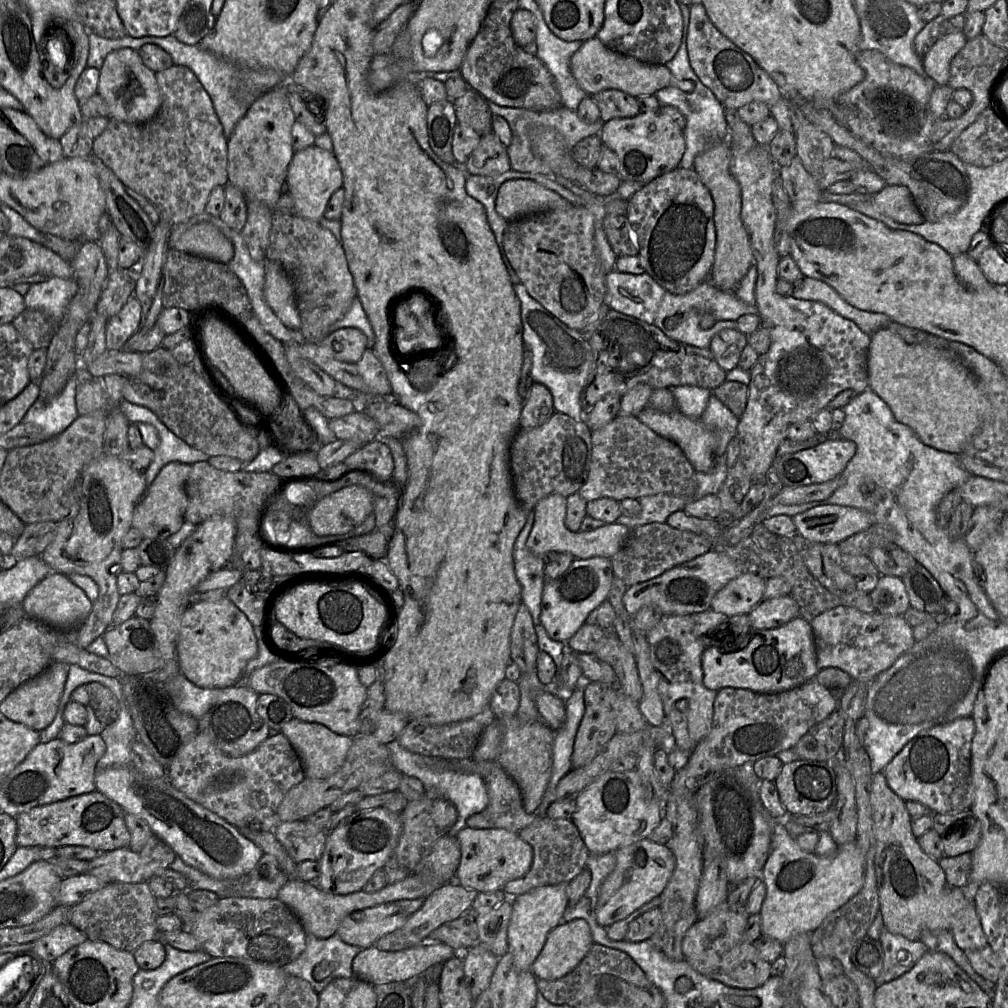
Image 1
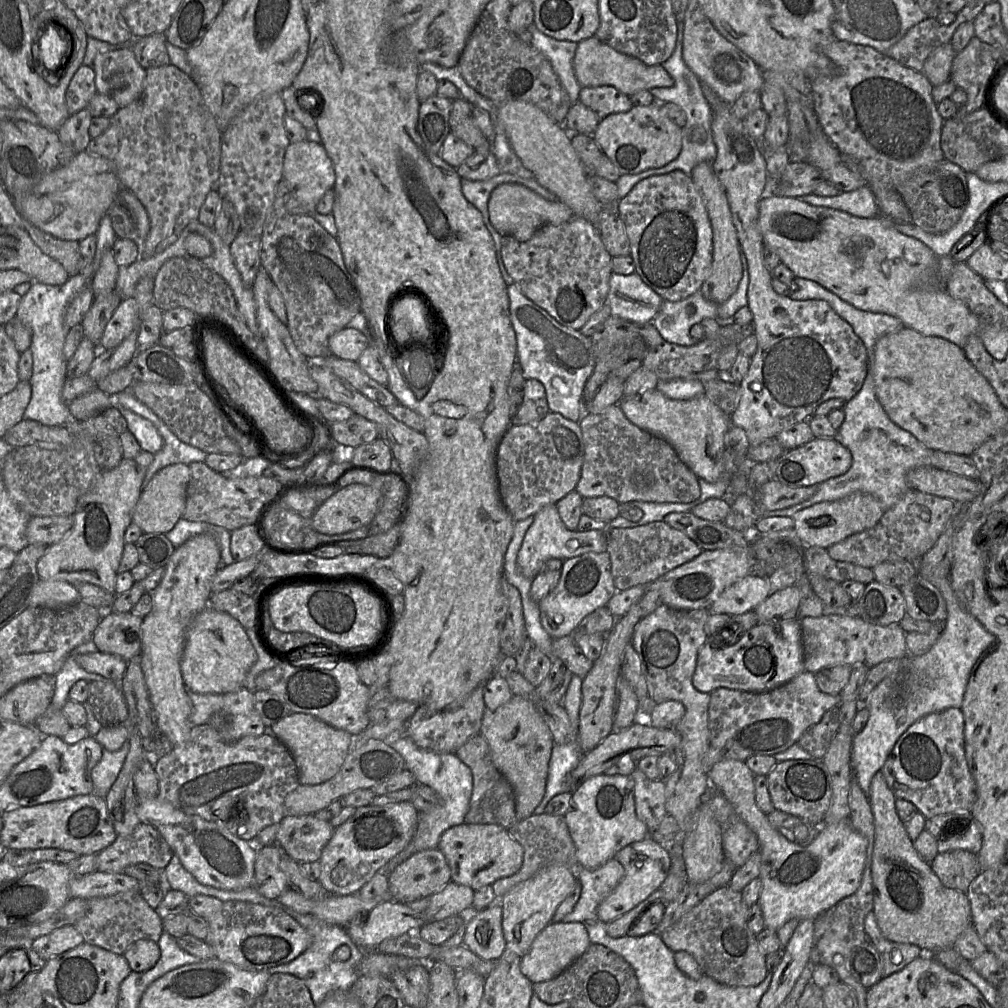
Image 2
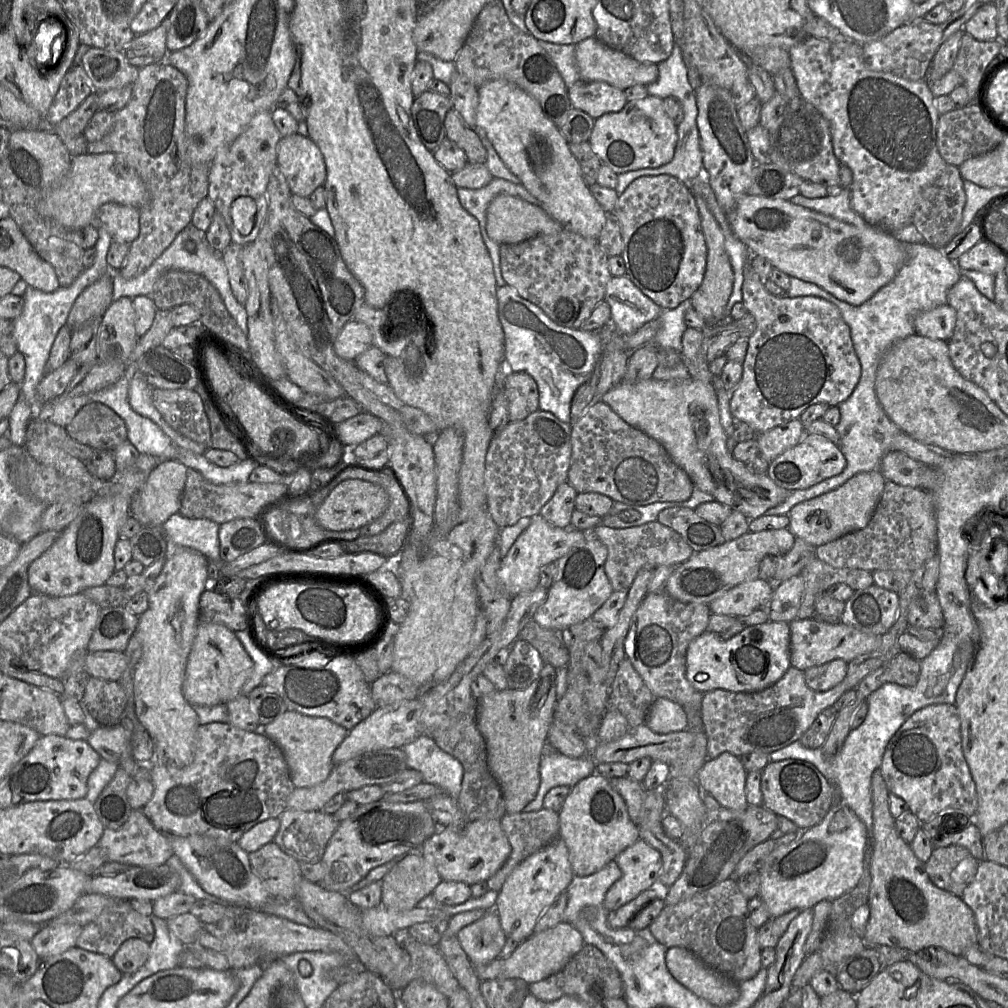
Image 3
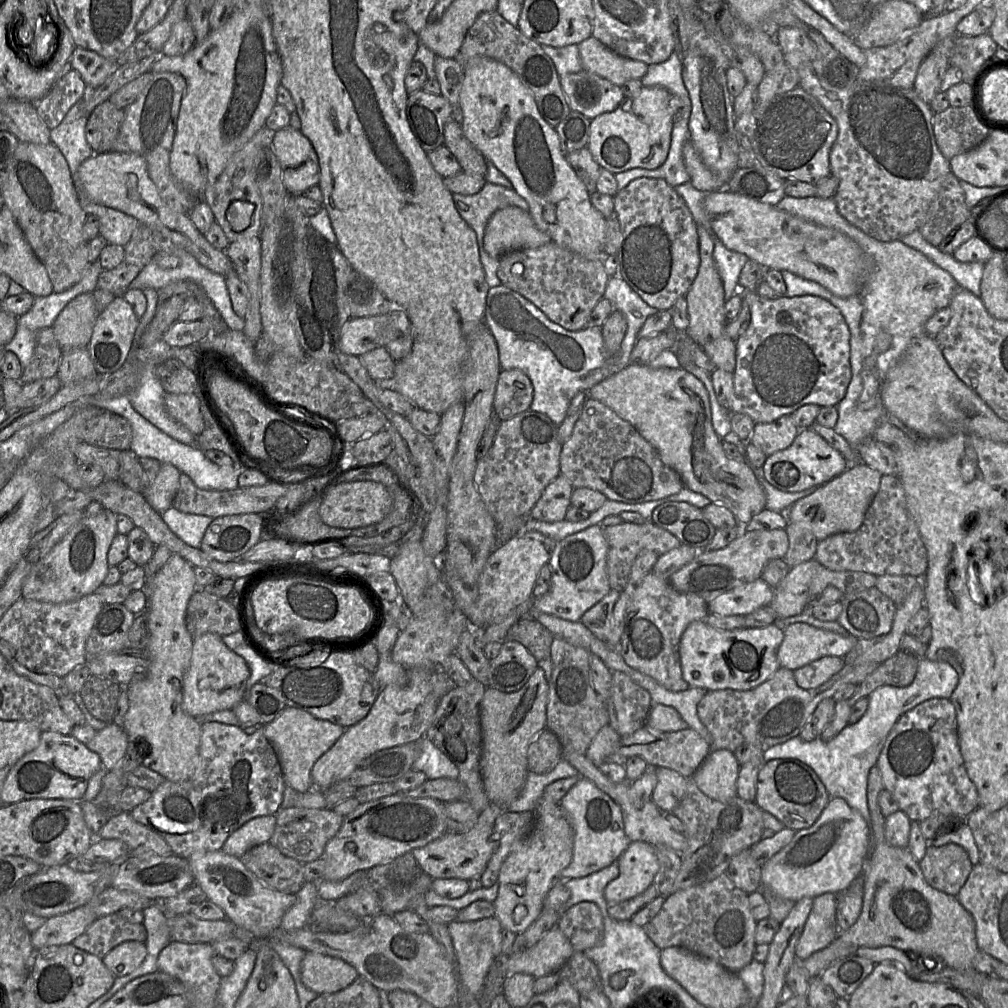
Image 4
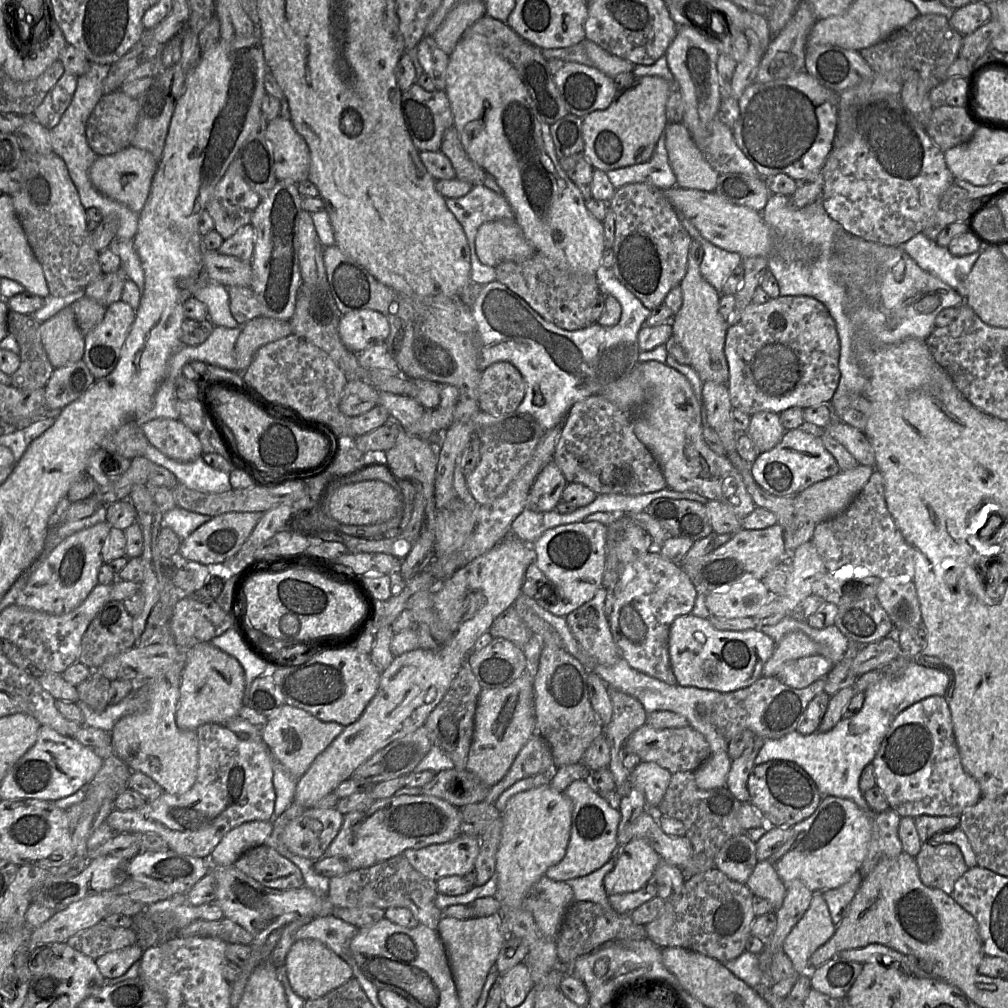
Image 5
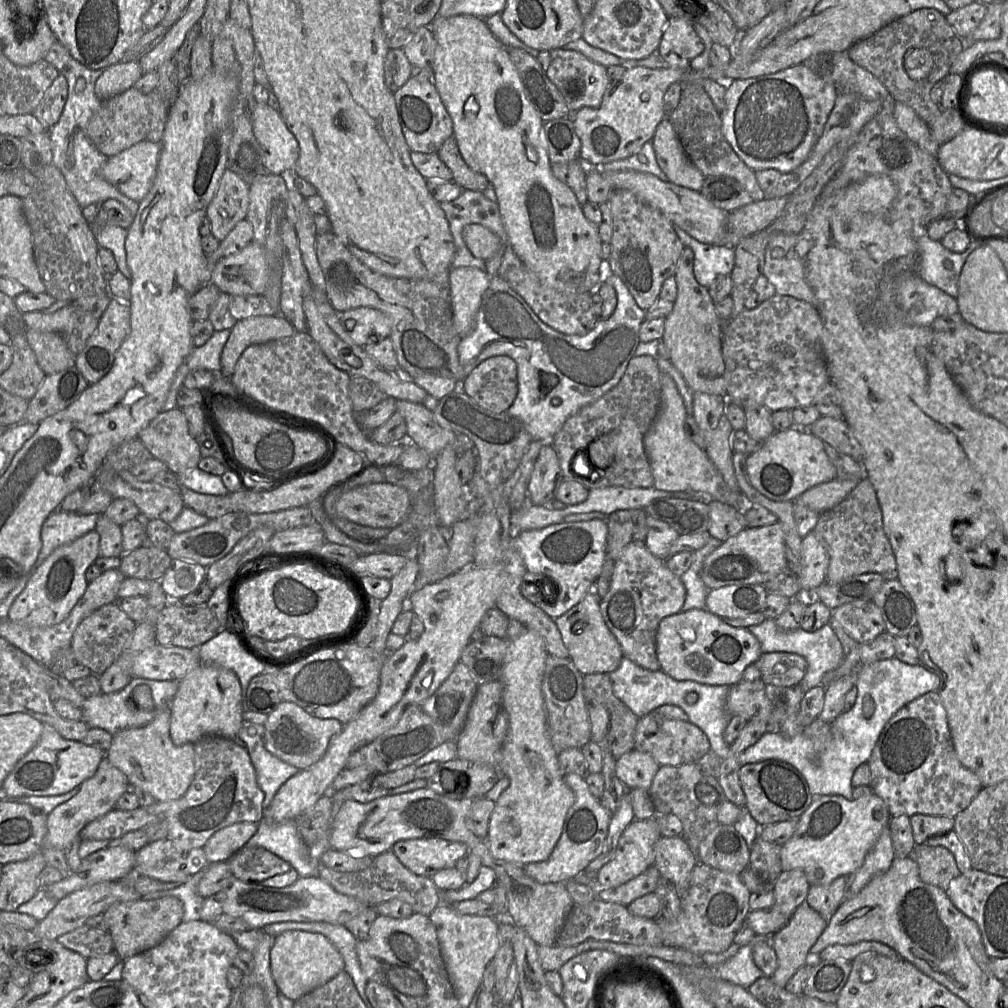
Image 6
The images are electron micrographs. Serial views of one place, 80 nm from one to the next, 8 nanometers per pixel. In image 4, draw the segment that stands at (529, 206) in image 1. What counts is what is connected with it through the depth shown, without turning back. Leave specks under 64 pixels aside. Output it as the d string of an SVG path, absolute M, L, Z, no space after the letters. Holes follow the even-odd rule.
M509 206L497 210L489 219L485 227L483 246L491 257L500 258L508 251L538 248L550 241L549 235L537 227L528 210Z

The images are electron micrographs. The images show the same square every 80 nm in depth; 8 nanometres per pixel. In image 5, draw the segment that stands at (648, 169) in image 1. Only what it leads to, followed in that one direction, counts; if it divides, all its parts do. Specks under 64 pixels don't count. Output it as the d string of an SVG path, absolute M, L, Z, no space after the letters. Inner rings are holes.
M635 77L632 85L621 90L608 108L596 110L583 117L582 153L594 169L607 172L650 161L669 123L666 104L673 87L661 77Z

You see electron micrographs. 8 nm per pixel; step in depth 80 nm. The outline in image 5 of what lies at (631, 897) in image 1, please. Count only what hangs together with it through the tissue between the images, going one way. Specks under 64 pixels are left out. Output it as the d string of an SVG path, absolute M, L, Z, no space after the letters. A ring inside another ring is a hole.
M632 839L621 849L613 870L604 877L606 894L610 896L638 891L653 879L660 861L647 840Z

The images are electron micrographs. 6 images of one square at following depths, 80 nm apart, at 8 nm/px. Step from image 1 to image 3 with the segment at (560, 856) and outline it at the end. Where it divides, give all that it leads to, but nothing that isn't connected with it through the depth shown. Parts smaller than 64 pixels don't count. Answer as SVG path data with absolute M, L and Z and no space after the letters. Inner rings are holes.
M551 810L507 813L500 820L500 825L510 843L511 854L503 866L486 881L489 890L497 892L501 890L506 878L519 863L560 838L559 815Z

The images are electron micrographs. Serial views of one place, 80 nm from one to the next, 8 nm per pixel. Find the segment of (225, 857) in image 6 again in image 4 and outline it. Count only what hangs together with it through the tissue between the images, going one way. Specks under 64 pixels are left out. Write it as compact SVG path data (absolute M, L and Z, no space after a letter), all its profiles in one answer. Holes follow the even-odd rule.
M276 815L251 819L227 838L222 852L240 858L249 849L270 843L276 823Z

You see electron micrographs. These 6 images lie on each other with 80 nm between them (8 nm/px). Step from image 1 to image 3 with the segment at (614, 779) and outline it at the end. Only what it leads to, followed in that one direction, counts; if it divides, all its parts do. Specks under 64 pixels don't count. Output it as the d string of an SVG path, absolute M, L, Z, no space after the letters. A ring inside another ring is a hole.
M599 773L584 778L571 788L558 815L560 838L569 850L569 860L574 876L585 877L600 871L640 838L639 827L630 819L623 798L611 786L609 779Z

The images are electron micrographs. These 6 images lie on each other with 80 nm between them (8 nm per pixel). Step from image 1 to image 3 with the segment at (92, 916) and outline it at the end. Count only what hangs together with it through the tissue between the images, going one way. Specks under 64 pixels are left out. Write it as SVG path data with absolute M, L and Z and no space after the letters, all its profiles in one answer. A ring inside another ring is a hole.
M115 900L104 908L94 921L82 927L76 946L112 958L126 940L139 938L151 943L154 936L154 926L149 916L144 916L134 910L129 900Z

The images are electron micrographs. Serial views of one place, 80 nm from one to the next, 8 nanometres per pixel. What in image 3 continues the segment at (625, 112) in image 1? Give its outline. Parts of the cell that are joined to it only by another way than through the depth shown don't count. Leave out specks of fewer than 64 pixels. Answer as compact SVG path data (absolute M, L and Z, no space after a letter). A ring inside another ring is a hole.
M580 79L568 88L568 96L573 108L586 112L594 119L609 112L619 112L628 102L623 90L603 81L585 81Z

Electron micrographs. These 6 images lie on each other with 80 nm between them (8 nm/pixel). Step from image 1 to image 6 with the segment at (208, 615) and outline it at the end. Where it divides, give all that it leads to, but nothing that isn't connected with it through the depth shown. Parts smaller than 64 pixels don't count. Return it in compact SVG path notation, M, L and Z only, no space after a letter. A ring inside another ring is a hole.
M201 663L180 680L178 692L171 702L170 738L175 745L183 745L196 743L205 736L219 736L246 748L246 744L237 738L242 713L241 685L236 674Z

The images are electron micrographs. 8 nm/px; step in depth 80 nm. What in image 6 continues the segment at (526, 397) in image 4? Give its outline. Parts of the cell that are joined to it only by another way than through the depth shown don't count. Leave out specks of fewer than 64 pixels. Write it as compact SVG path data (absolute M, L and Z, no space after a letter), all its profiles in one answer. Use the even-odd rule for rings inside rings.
M509 356L485 359L460 382L460 389L492 413L505 413L518 393L517 364Z

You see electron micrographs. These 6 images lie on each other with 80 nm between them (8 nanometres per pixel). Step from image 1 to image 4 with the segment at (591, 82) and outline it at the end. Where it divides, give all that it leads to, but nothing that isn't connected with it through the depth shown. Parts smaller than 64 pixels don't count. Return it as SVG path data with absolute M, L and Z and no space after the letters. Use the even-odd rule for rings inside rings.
M593 36L581 41L578 44L578 49L581 62L583 64L583 70L597 74L619 87L632 79L641 80L648 70L649 65L646 63L626 58L617 54Z

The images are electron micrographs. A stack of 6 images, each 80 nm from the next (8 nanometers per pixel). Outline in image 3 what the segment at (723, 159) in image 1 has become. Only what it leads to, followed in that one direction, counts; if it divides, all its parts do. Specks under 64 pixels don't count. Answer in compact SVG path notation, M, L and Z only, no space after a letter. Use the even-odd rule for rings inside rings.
M695 196L695 198L707 245L707 264L703 281L690 300L696 313L706 322L708 327L711 327L724 320L724 310L733 290L734 272L725 249L725 235L719 223L710 212L706 201L701 196Z

